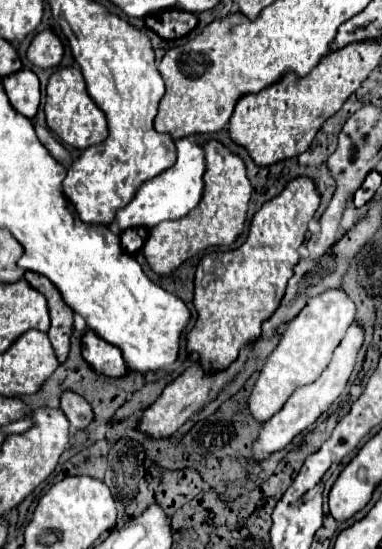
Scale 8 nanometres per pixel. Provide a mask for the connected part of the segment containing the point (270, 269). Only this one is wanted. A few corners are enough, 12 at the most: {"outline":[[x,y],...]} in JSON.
{"outline":[[293,179],[253,215],[239,249],[195,273],[187,349],[223,369],[279,307],[313,181]]}

